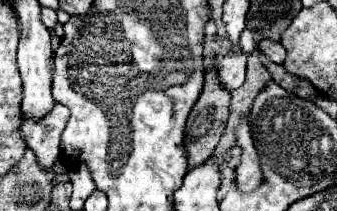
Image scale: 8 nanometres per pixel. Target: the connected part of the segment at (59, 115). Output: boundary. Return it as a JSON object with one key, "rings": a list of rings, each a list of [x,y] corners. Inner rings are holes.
{"rings":[[[61,103],[53,105],[53,111],[45,115],[43,119],[27,119],[23,117],[23,123],[19,127],[21,137],[25,139],[25,145],[35,153],[37,163],[41,169],[49,169],[55,165],[55,161],[61,155],[59,139],[61,131],[65,129],[69,119],[69,109]]]}

